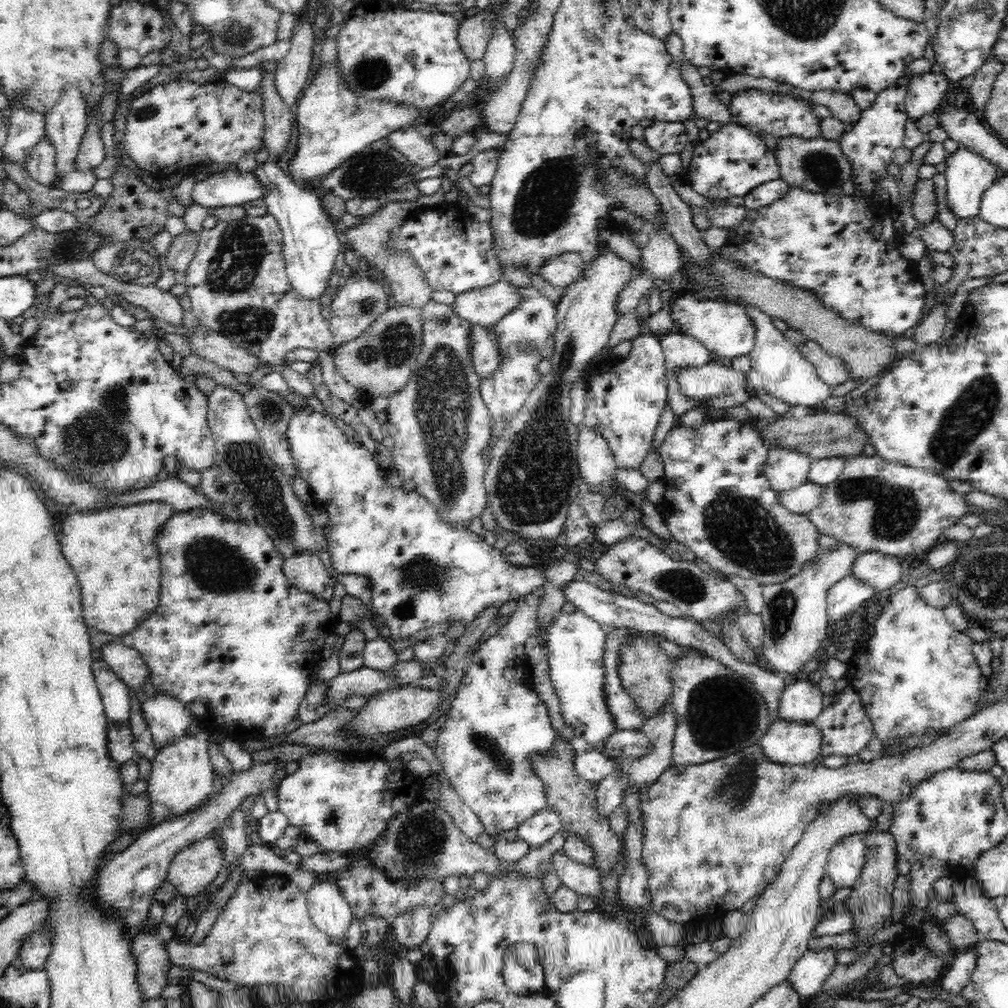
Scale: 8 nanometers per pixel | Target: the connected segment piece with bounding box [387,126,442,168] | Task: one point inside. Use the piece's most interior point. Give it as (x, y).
(419, 150)

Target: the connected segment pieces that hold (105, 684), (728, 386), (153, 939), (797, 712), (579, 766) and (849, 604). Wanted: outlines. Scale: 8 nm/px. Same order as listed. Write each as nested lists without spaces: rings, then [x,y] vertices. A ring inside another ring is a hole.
[[[104,661],[92,663],[97,690],[104,705],[105,717],[109,724],[120,725],[130,720],[130,694],[128,685]]]
[[[709,363],[699,368],[682,369],[676,378],[680,392],[699,402],[714,396],[730,395],[736,388],[742,388],[748,396],[754,394],[754,389],[748,387],[747,375],[732,366]]]
[[[162,922],[151,933],[139,933],[131,942],[131,955],[135,960],[135,980],[144,1002],[160,997],[168,984],[166,976],[170,970],[171,960],[167,951],[167,943],[172,941],[172,938],[180,936],[177,929]]]
[[[805,677],[786,686],[780,698],[779,714],[771,722],[786,721],[813,722],[825,709],[822,703],[823,692],[816,683]]]
[[[593,748],[576,754],[575,766],[578,776],[584,778],[584,781],[597,784],[611,774],[616,763],[608,758],[602,750]]]
[[[850,572],[840,582],[836,582],[827,594],[827,615],[828,624],[834,626],[848,614],[852,614],[862,602],[876,593],[871,586],[860,582],[852,577]]]

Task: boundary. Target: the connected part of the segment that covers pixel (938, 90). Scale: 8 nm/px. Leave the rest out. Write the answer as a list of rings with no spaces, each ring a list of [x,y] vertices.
[[[941,70],[914,75],[908,81],[905,98],[907,118],[916,122],[921,116],[932,114],[940,100],[948,93],[949,79]]]

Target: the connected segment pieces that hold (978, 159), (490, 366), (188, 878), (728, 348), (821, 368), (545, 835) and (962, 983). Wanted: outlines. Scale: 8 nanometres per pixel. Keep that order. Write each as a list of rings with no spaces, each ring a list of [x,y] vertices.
[[[958,148],[946,160],[945,177],[947,180],[946,204],[958,221],[968,220],[979,214],[982,194],[994,184],[997,168],[982,156],[971,150]]]
[[[473,326],[472,330],[471,358],[480,378],[494,377],[501,364],[498,347],[489,331],[489,328],[480,326]]]
[[[202,838],[173,856],[165,880],[171,882],[184,897],[195,897],[216,878],[223,862],[220,840]]]
[[[681,292],[671,306],[671,318],[680,334],[699,341],[718,357],[733,359],[749,355],[756,342],[756,329],[752,319],[746,310],[736,303],[699,298],[694,294]]]
[[[812,340],[799,344],[802,357],[814,366],[816,375],[828,386],[835,387],[850,380],[850,370],[842,358],[829,356],[821,346]]]
[[[550,807],[540,810],[530,819],[524,820],[518,829],[518,839],[530,846],[537,848],[549,842],[556,833],[564,831],[560,816]]]
[[[975,947],[958,951],[955,958],[948,965],[948,969],[941,977],[940,986],[950,994],[958,994],[970,982],[975,968]]]

